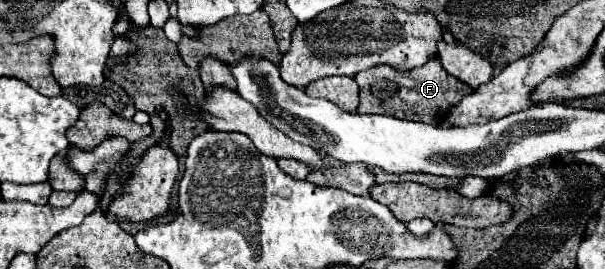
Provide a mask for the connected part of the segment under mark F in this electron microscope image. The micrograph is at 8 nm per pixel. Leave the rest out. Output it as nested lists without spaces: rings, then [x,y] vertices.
[[[435,57],[421,65],[415,71],[399,71],[389,65],[377,65],[369,71],[357,73],[355,81],[361,89],[361,103],[357,113],[379,113],[379,115],[393,115],[397,119],[415,119],[425,123],[435,123],[441,119],[449,107],[457,105],[465,95],[473,89],[469,85],[457,81],[449,73],[445,73],[441,61]]]

